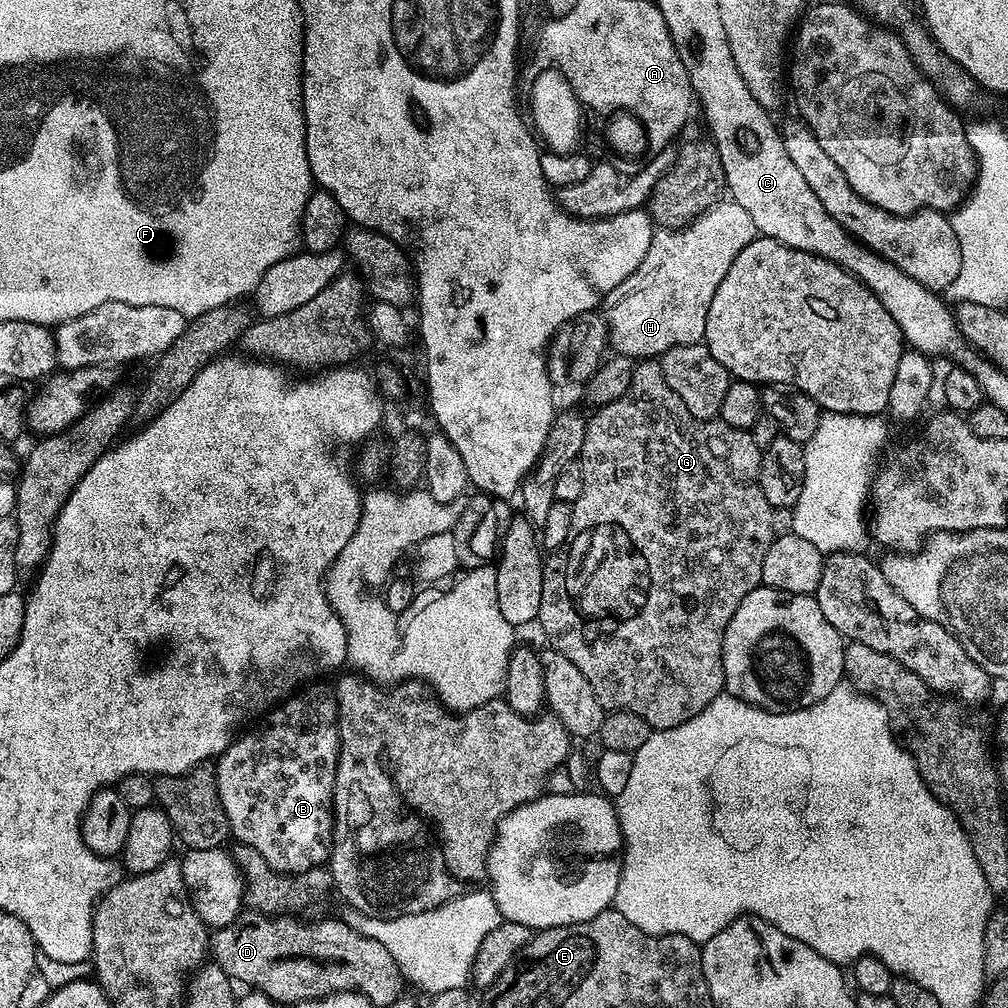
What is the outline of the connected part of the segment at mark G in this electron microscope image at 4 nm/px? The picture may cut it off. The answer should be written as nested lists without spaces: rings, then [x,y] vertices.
[[[656,358],[641,359],[633,367],[630,386],[626,390],[626,394],[622,394],[622,398],[618,398],[609,404],[601,403],[599,407],[600,409],[592,417],[588,416],[586,420],[585,438],[578,457],[582,474],[584,475],[584,485],[582,486],[582,494],[578,495],[576,502],[572,504],[570,534],[566,538],[563,548],[553,551],[544,562],[542,602],[540,603],[538,625],[540,624],[541,630],[548,635],[548,640],[552,643],[549,645],[555,651],[561,652],[566,658],[570,658],[570,662],[574,662],[574,666],[578,666],[578,670],[582,670],[582,678],[586,678],[586,682],[590,682],[590,690],[594,690],[596,701],[605,710],[608,712],[633,712],[638,714],[638,718],[645,720],[654,730],[677,728],[682,726],[682,722],[690,722],[690,718],[694,718],[694,714],[702,714],[702,710],[706,710],[706,706],[710,706],[710,702],[714,702],[714,698],[718,698],[725,691],[724,667],[722,666],[724,631],[730,622],[730,618],[734,618],[734,610],[738,610],[742,598],[746,598],[746,594],[750,594],[750,590],[761,587],[762,562],[766,559],[766,550],[770,550],[774,539],[774,531],[772,532],[774,510],[770,506],[770,502],[766,502],[766,498],[760,489],[760,453],[762,450],[755,444],[751,431],[730,426],[725,420],[719,418],[714,420],[695,420],[690,414],[690,410],[686,410],[686,405],[682,402],[682,398],[678,398],[678,394],[674,394],[674,390],[670,390],[670,386],[666,386],[666,374],[662,374],[662,366],[659,359]]]

